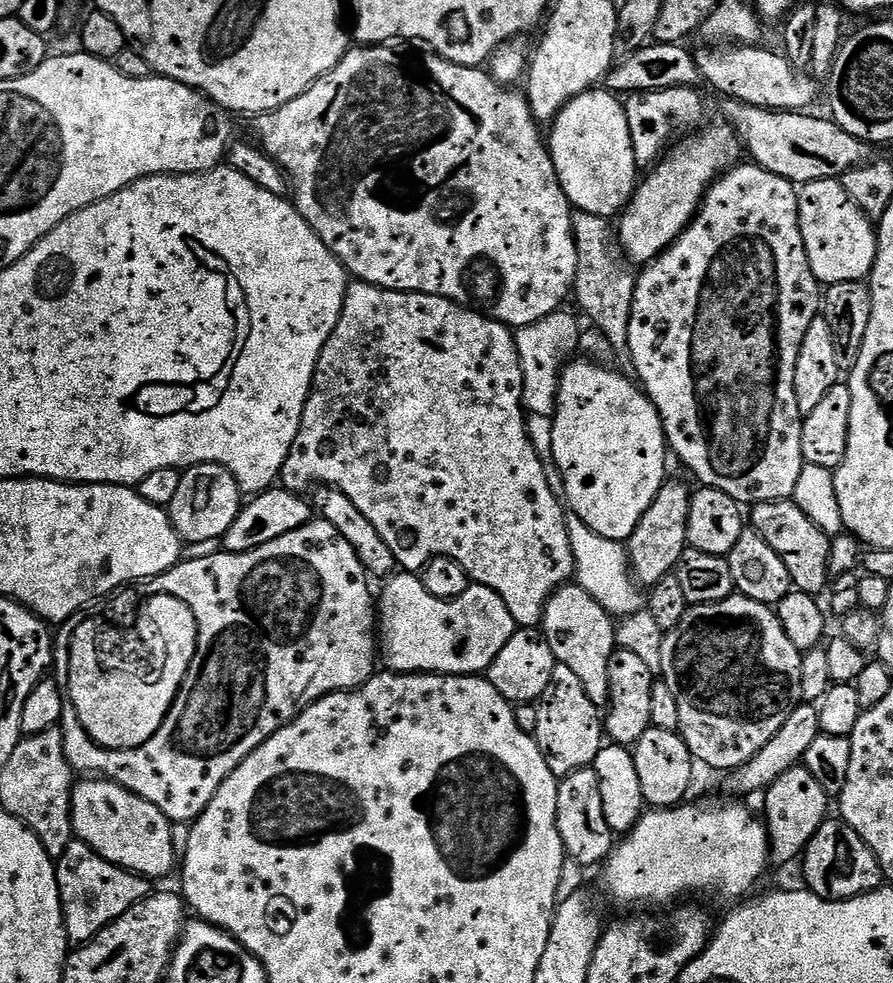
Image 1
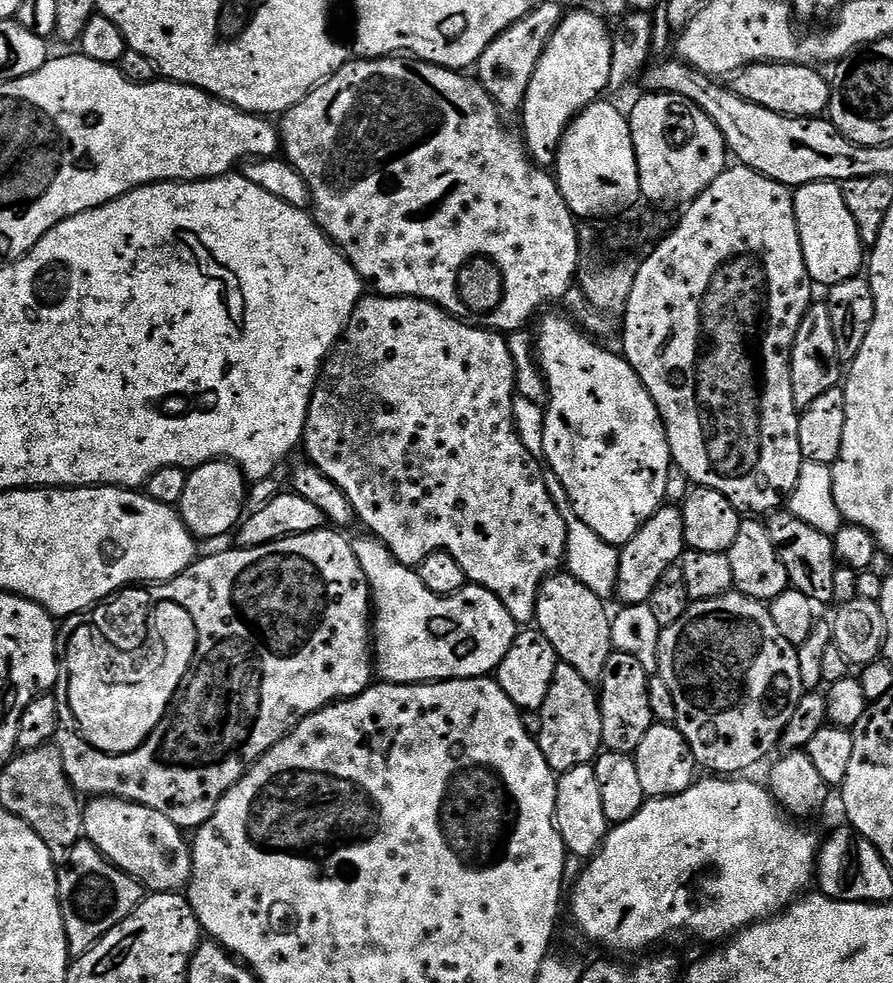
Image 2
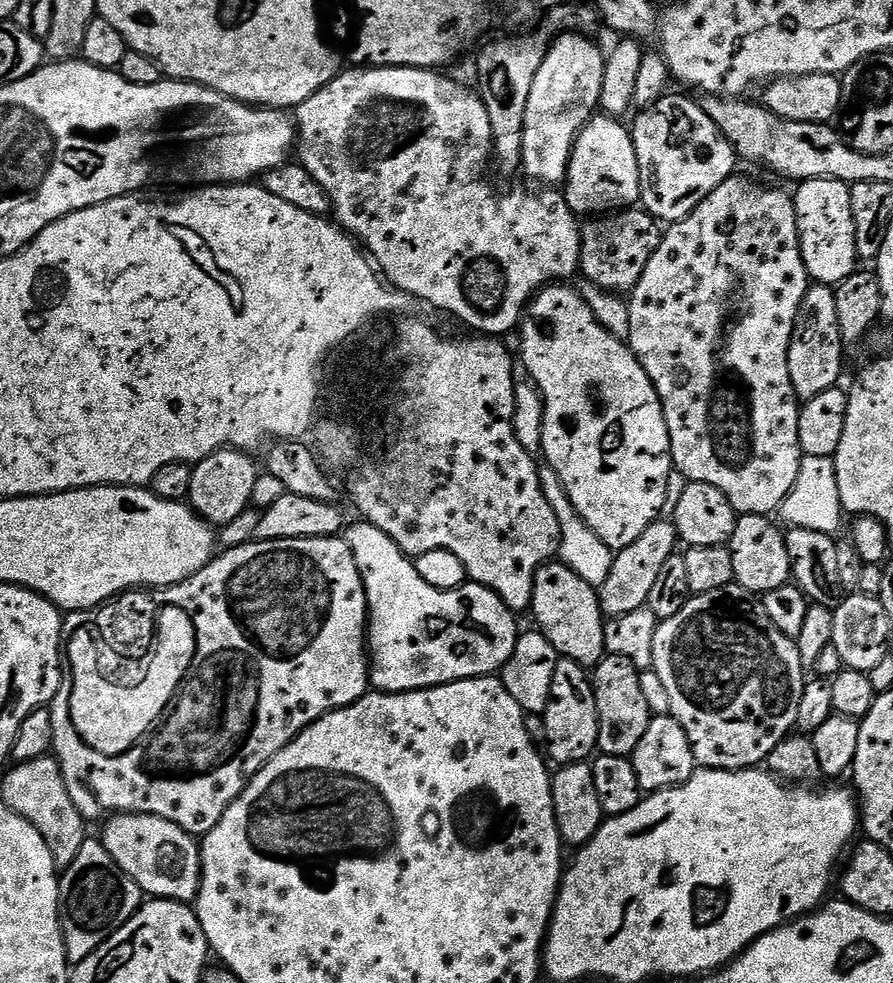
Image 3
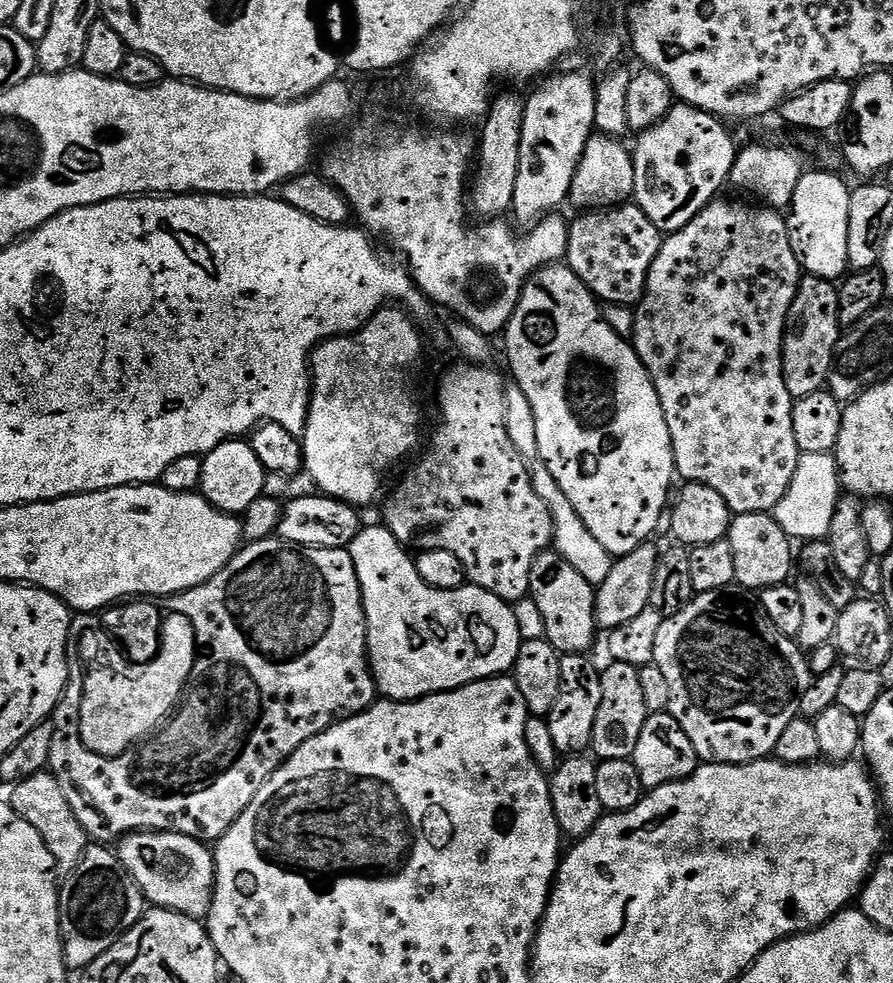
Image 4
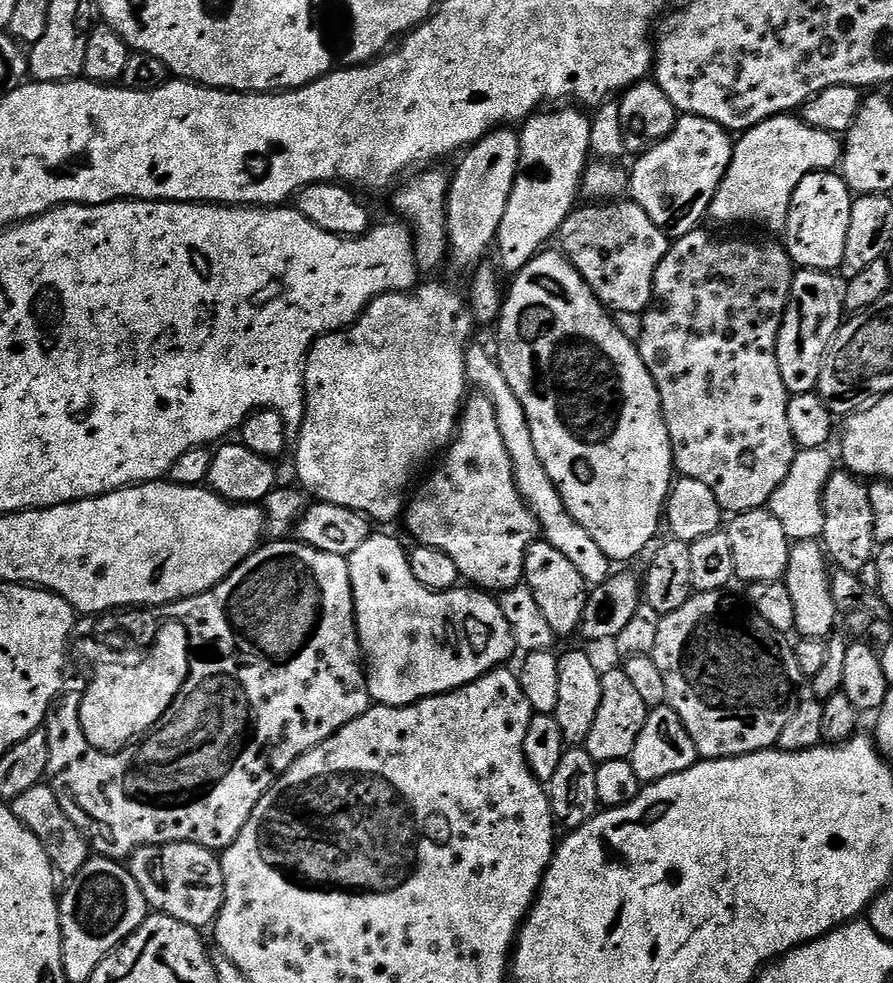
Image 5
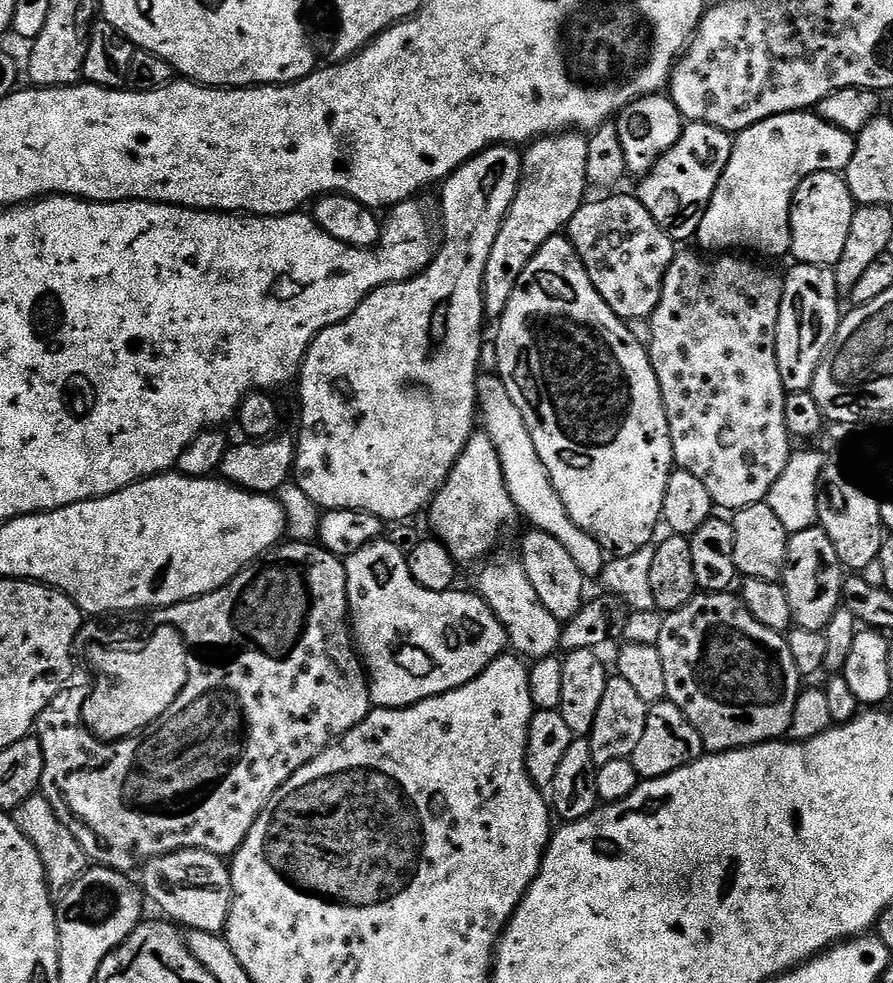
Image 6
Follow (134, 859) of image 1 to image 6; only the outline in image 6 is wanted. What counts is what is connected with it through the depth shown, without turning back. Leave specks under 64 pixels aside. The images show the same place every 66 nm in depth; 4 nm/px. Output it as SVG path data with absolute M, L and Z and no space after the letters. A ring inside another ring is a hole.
M191 848L185 852L171 852L165 856L156 856L153 860L149 860L147 864L143 865L142 873L144 872L144 884L142 880L142 888L146 893L147 899L152 900L161 908L163 915L167 917L169 921L175 922L177 925L183 926L188 930L206 930L207 932L219 932L223 933L228 926L228 915L232 909L232 873L230 871L229 865L225 863L223 859L209 852L199 852Z

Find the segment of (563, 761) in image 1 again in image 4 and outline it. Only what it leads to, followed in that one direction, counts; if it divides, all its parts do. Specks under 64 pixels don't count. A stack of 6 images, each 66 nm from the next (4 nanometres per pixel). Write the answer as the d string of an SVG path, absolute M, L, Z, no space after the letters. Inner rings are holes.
M564 654L560 658L560 693L554 710L550 710L547 722L554 746L561 754L580 754L592 743L594 718L598 718L598 706L602 706L601 669L584 654Z

